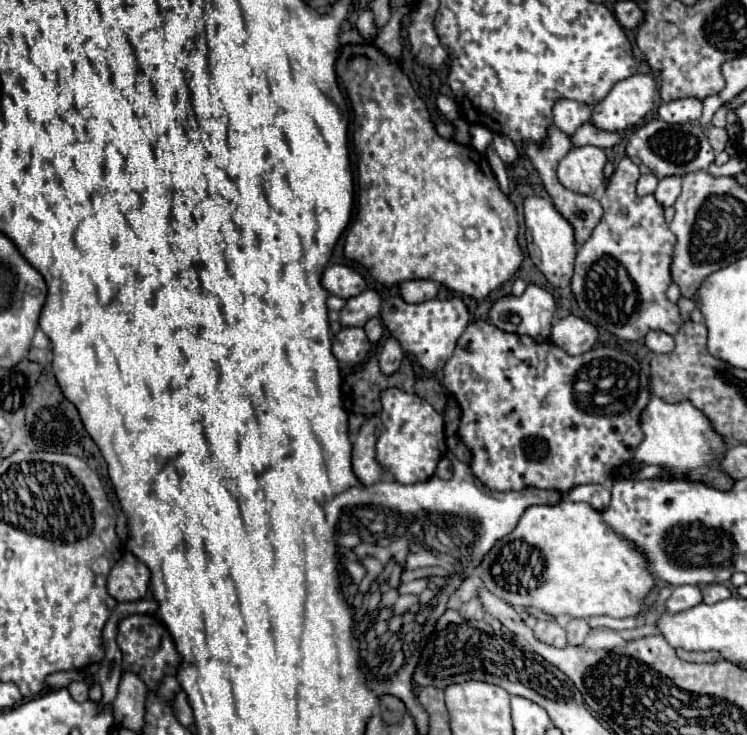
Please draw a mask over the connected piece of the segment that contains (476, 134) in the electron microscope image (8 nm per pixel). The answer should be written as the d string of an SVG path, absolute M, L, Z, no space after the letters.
M471 125L471 145L477 151L483 153L491 145L491 137L493 137L493 133L489 129L485 129L483 125Z

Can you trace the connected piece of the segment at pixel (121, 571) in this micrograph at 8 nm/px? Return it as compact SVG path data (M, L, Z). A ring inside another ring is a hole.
M125 553L108 575L107 590L117 602L137 601L147 593L145 583L149 585L149 569L133 553Z

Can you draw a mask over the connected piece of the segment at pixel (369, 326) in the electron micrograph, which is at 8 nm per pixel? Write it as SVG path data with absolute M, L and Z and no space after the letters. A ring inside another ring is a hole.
M373 317L373 319L369 319L367 323L365 323L365 333L367 333L367 337L369 337L369 341L373 341L373 343L377 343L379 339L381 339L381 335L383 335L383 327L381 327L381 321L377 319L377 317Z

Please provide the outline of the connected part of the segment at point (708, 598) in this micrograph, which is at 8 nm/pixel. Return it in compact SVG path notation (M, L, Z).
M711 585L703 591L705 603L717 603L717 601L723 601L723 599L729 599L729 597L731 597L731 591L725 585Z

